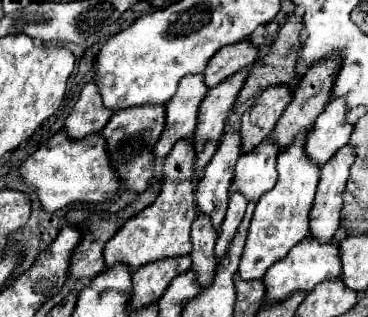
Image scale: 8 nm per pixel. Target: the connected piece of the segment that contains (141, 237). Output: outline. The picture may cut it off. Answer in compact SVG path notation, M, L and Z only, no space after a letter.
M184 137L176 141L172 151L166 157L164 163L164 179L162 179L162 189L158 199L128 219L122 229L106 243L104 247L104 259L106 267L114 267L116 263L124 263L130 269L138 269L140 265L146 265L150 261L166 259L166 257L180 257L180 255L190 255L192 251L192 241L190 241L190 225L196 217L196 181L198 175L194 169L196 161L196 151L194 151L194 139Z

